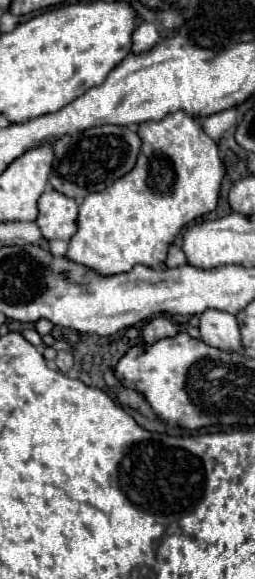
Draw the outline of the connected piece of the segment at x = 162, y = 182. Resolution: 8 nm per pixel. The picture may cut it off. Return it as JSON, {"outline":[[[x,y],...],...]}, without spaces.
{"outline":[[[175,112],[159,122],[141,124],[139,136],[143,140],[143,146],[135,168],[129,174],[125,174],[125,178],[119,178],[117,182],[113,182],[113,186],[105,188],[103,192],[89,194],[79,206],[77,232],[71,238],[65,254],[67,260],[83,264],[101,276],[129,272],[135,264],[159,268],[165,262],[167,250],[181,232],[181,228],[193,222],[197,216],[213,212],[217,206],[225,166],[219,156],[217,142],[213,142],[201,130],[199,118],[191,118],[185,112]]]}

